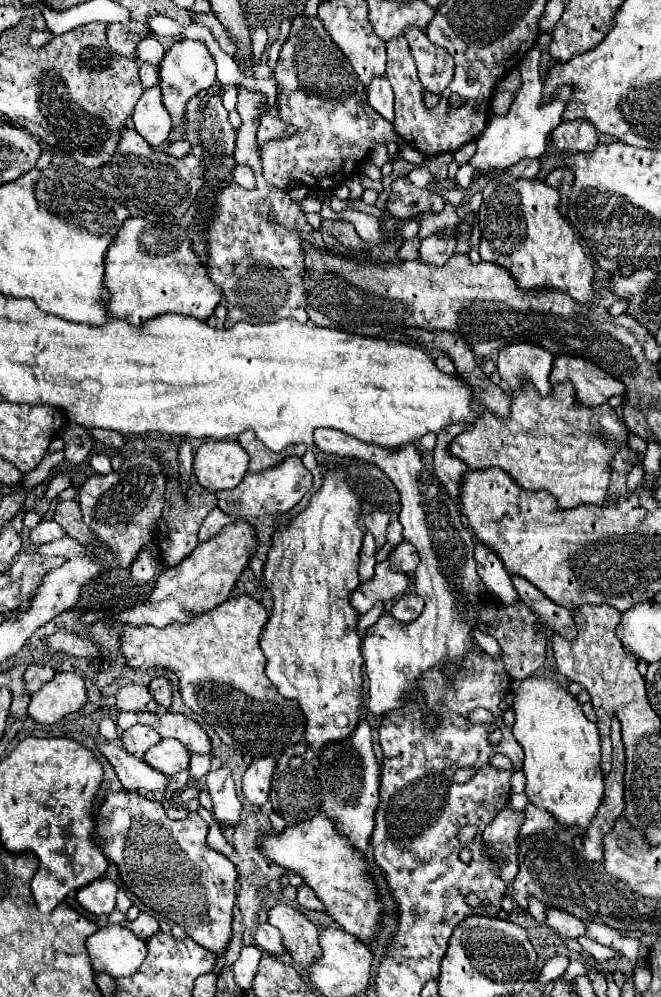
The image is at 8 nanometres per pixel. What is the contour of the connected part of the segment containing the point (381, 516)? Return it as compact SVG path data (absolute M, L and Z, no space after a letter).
M372 512L372 514L368 514L366 518L364 518L364 526L366 526L366 530L370 530L372 532L372 536L376 538L376 546L378 548L382 548L384 546L384 542L386 542L386 526L388 526L388 514L386 512Z

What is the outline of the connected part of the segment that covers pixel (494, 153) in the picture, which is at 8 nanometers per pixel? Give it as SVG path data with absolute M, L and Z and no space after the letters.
M533 46L526 56L520 61L518 68L522 78L522 88L516 92L516 100L506 116L492 116L486 130L476 140L476 154L468 160L468 164L462 164L456 172L456 184L462 190L470 190L474 182L474 174L490 176L492 170L504 170L514 164L518 164L524 158L540 158L546 152L546 144L550 140L550 132L562 122L564 106L570 98L572 88L562 86L556 92L556 98L548 106L538 106L542 98L542 78L540 78L541 50Z

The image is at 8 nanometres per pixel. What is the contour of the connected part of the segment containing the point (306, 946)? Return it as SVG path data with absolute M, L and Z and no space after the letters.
M276 904L268 910L268 922L282 932L284 946L300 968L308 968L322 954L318 944L318 928L308 920L308 916L292 906Z

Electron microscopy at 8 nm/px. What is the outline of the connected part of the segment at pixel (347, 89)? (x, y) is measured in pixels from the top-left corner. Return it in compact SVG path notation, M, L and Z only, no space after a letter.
M296 16L292 20L290 40L286 40L282 46L280 58L274 68L274 78L278 80L278 118L286 124L296 126L294 136L280 142L266 142L260 146L262 174L266 182L278 190L288 190L290 182L302 182L314 190L334 190L358 170L358 166L366 160L366 154L376 142L386 144L400 140L400 136L394 132L394 126L366 104L364 84L358 80L358 76L354 76L350 62L342 56L342 50L338 50L338 46L330 40L318 18Z

